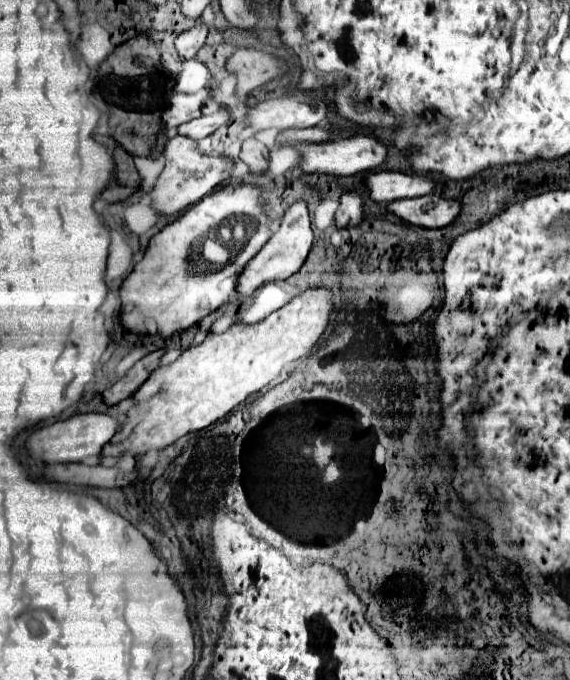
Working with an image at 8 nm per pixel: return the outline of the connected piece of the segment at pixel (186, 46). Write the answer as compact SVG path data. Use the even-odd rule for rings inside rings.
M196 24L194 28L186 30L184 34L180 34L176 38L176 50L178 50L178 56L182 62L186 60L192 60L196 56L196 52L204 46L206 42L206 34L208 34L208 28L206 24Z

